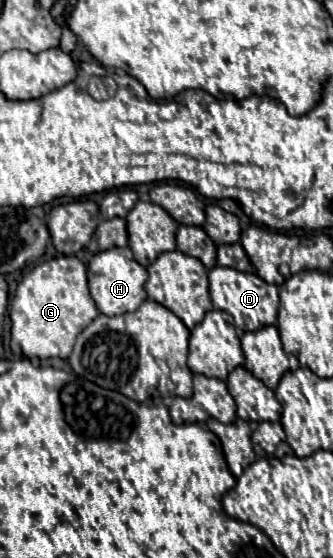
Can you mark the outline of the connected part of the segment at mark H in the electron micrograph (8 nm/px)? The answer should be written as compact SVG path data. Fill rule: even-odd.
M110 248L94 254L88 262L88 286L90 296L96 302L98 310L106 316L122 316L126 312L134 312L144 300L144 282L148 278L148 272L144 266L140 266L130 248Z

